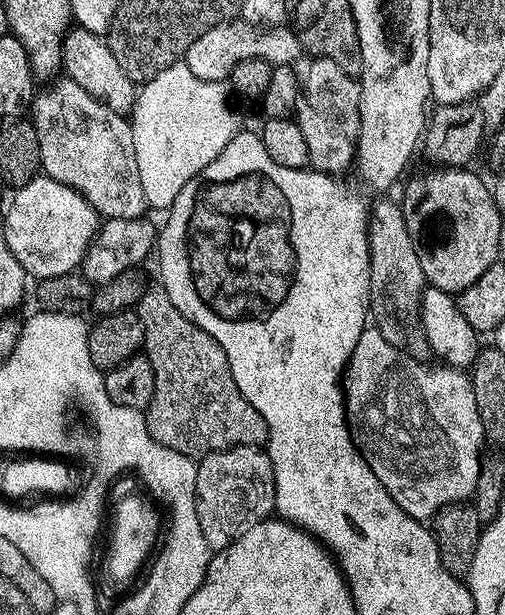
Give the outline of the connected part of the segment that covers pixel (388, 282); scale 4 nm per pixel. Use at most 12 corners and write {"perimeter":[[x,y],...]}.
{"perimeter":[[402,208],[367,222],[374,328],[426,358],[428,288]]}

